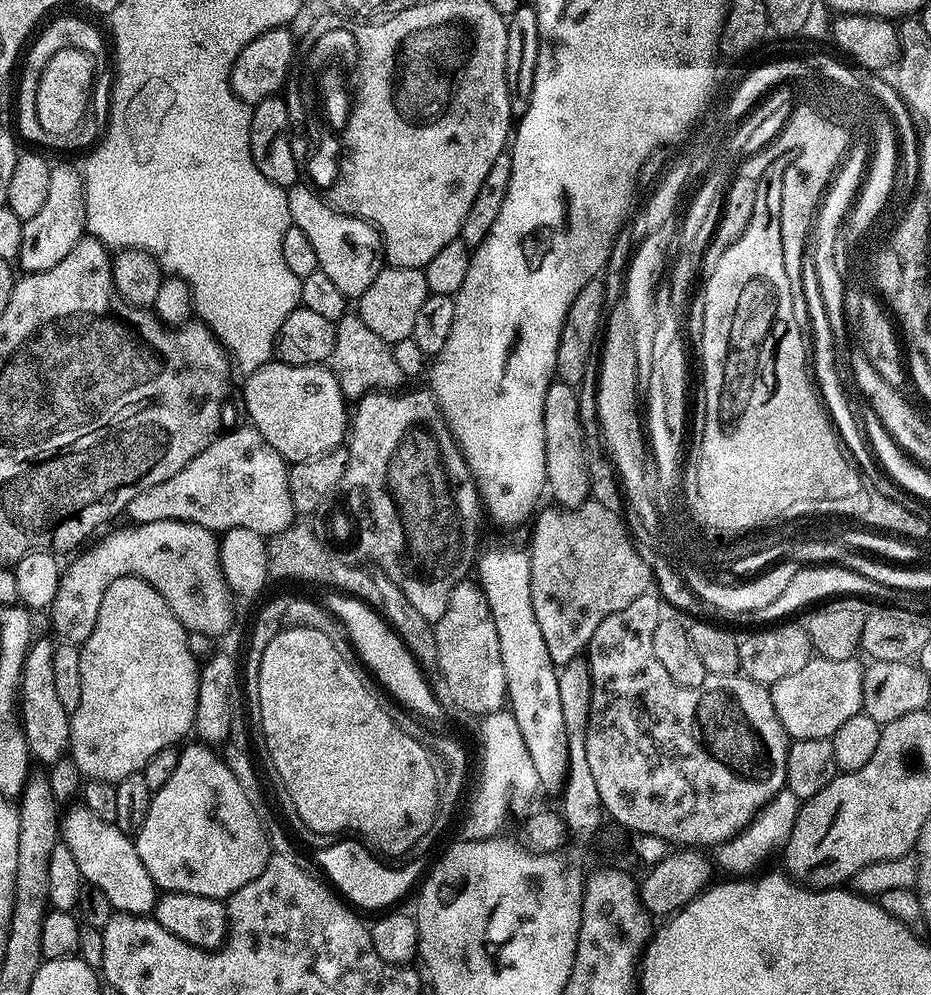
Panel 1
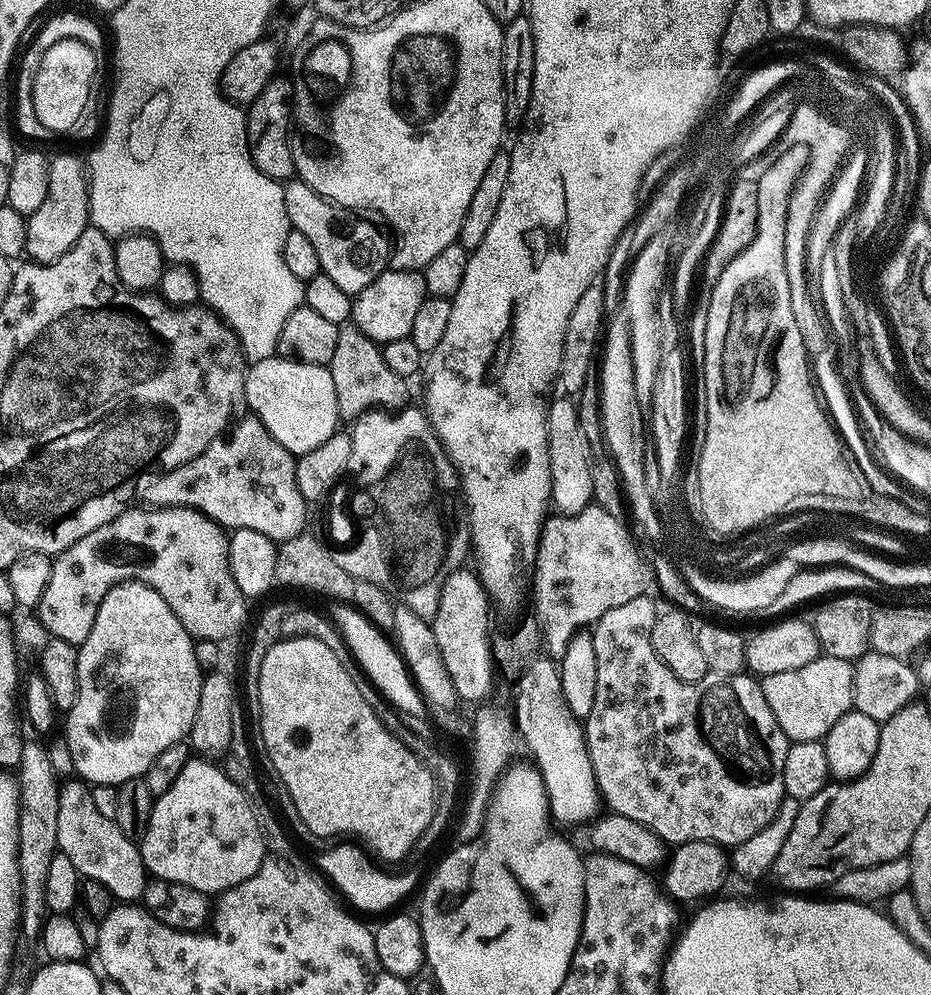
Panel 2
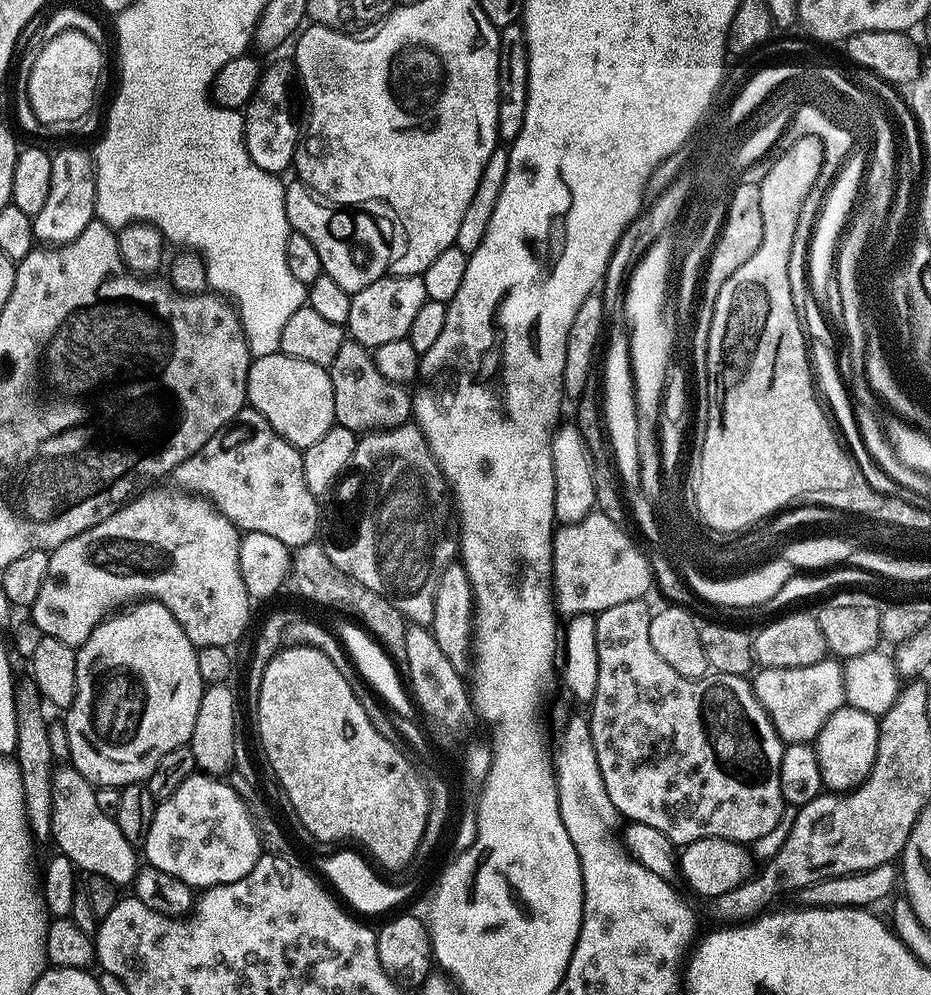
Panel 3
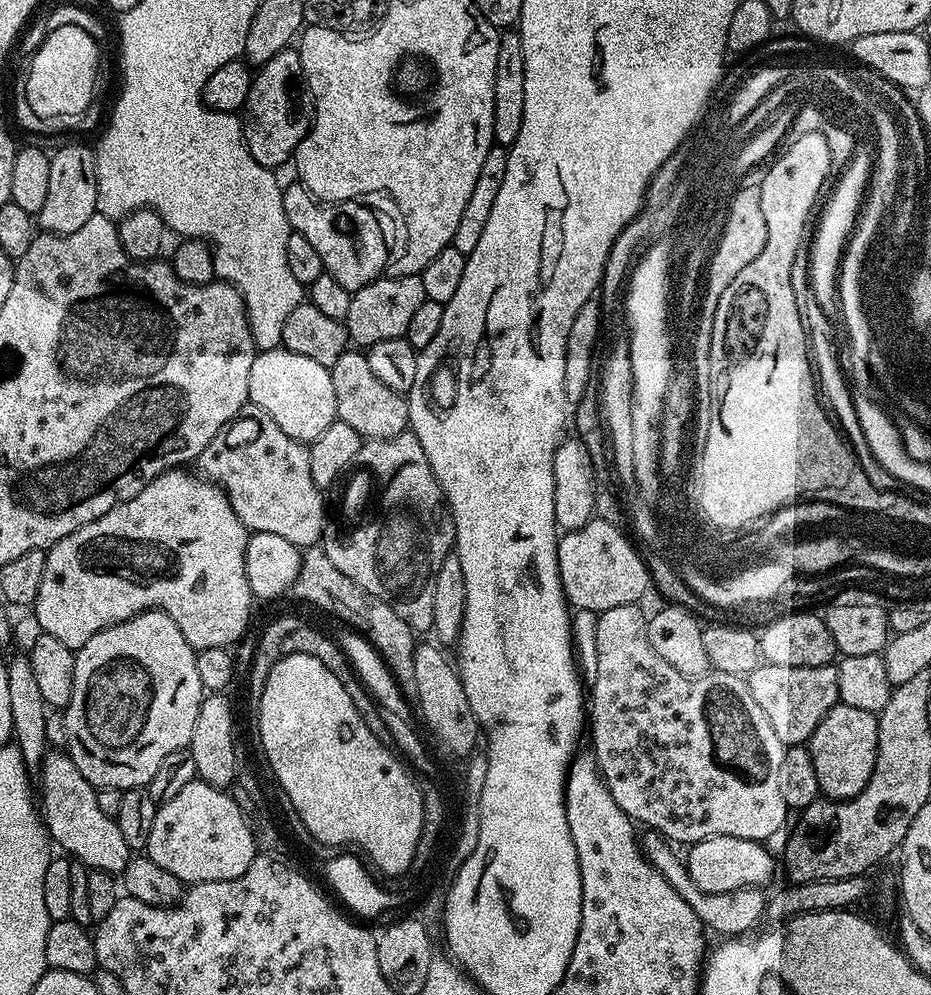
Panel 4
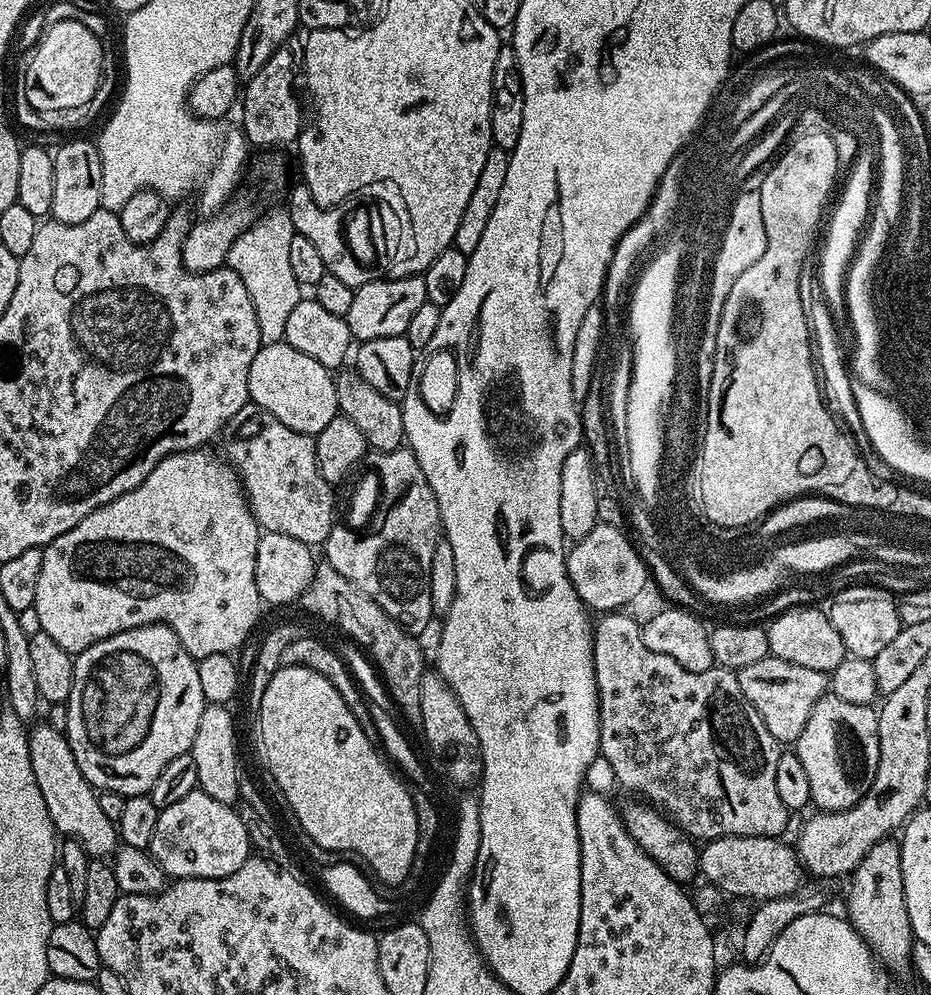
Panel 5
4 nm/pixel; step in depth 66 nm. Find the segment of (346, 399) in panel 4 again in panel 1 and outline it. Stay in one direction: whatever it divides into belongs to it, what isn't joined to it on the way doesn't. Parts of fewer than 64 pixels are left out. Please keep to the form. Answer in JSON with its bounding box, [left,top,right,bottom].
[330,314,405,398]

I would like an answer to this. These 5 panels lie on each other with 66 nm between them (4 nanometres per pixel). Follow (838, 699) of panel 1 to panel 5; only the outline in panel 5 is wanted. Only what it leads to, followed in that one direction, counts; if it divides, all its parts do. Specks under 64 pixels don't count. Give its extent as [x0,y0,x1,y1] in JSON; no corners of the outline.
[736,654,830,746]

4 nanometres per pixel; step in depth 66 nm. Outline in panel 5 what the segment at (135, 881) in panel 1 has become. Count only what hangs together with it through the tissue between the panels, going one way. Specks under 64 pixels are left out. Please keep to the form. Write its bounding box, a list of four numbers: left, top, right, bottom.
[28,723,118,857]

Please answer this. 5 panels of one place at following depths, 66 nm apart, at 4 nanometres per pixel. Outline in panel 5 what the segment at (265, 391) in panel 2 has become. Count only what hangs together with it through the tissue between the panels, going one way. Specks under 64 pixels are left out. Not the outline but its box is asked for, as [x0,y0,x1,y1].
[248,344,338,436]

